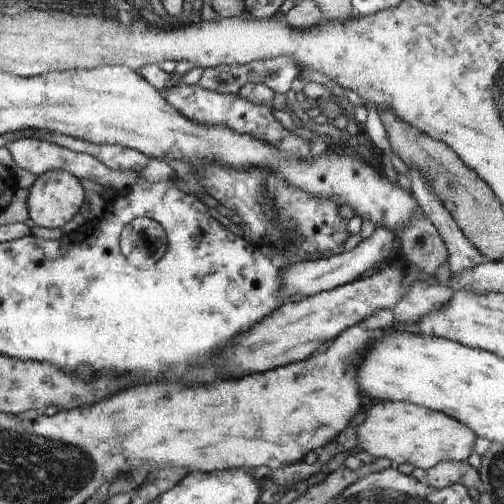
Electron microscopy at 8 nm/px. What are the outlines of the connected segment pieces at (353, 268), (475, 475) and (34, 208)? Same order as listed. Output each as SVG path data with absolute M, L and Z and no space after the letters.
M376 227L374 234L361 240L350 252L339 252L329 257L308 260L301 257L287 269L281 270L281 300L290 299L293 294L309 297L322 291L329 291L343 284L360 278L366 270L372 270L378 265L384 266L389 261L392 249L396 249L395 234L384 227Z
M442 461L434 465L432 469L428 469L426 476L430 486L438 489L446 488L454 483L479 490L481 486L479 471L468 461Z
M59 170L38 176L29 191L29 218L46 228L62 228L72 220L88 194L76 176Z

